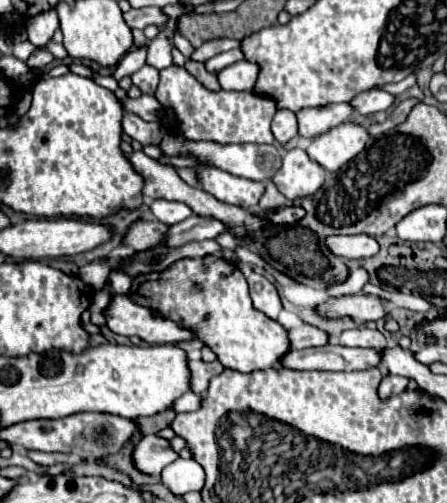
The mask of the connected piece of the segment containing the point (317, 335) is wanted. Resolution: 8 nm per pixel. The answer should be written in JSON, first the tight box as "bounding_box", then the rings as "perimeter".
{"bounding_box":[288,325,328,349],"perimeter":[[[302,325],[302,327],[296,327],[296,329],[290,329],[288,331],[288,337],[290,337],[290,347],[292,349],[306,349],[306,347],[320,347],[320,345],[326,345],[328,343],[328,335],[312,325]]]}

